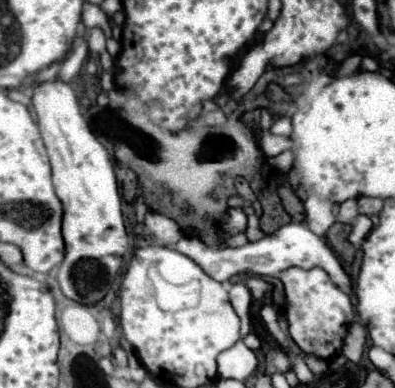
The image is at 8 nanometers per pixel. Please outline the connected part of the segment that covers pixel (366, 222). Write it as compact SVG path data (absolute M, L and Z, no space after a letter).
M359 215L357 221L355 221L355 225L353 225L353 231L351 231L351 235L349 235L349 241L351 241L355 247L359 247L359 245L363 243L363 239L369 235L371 227L373 227L371 217Z

